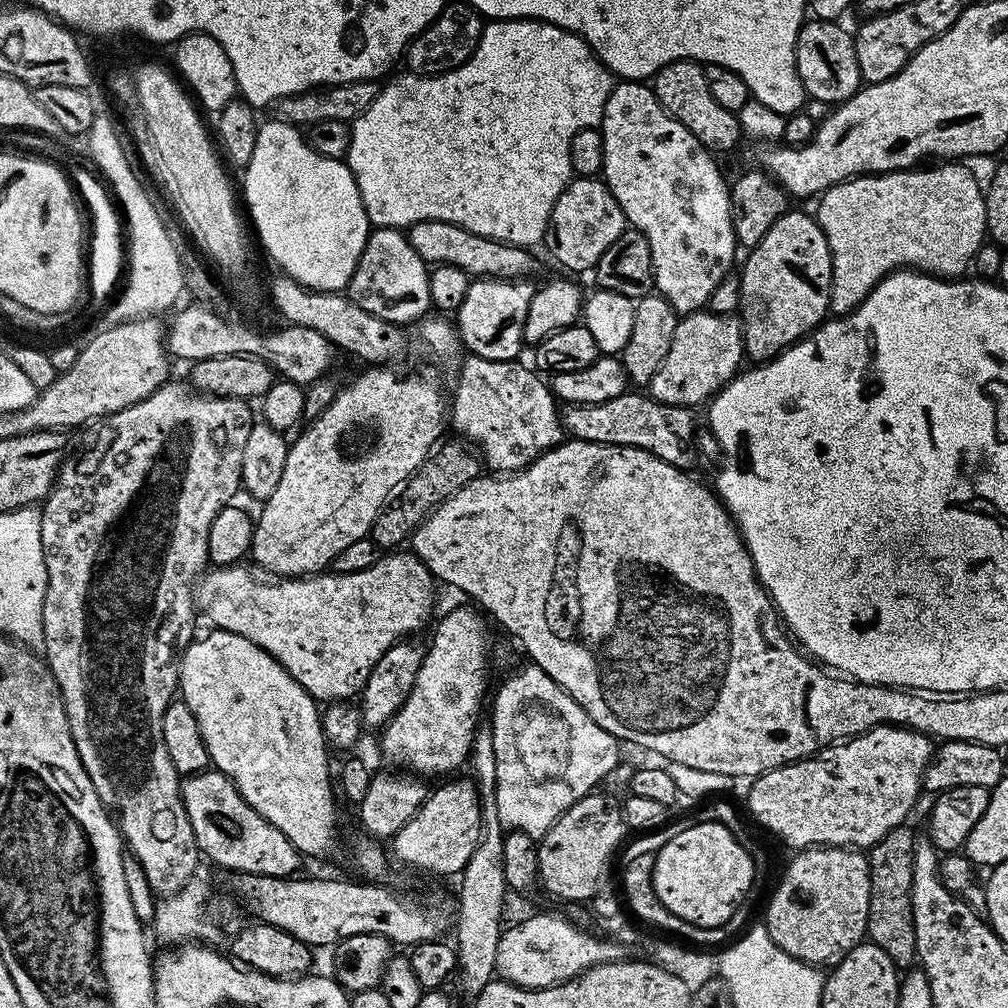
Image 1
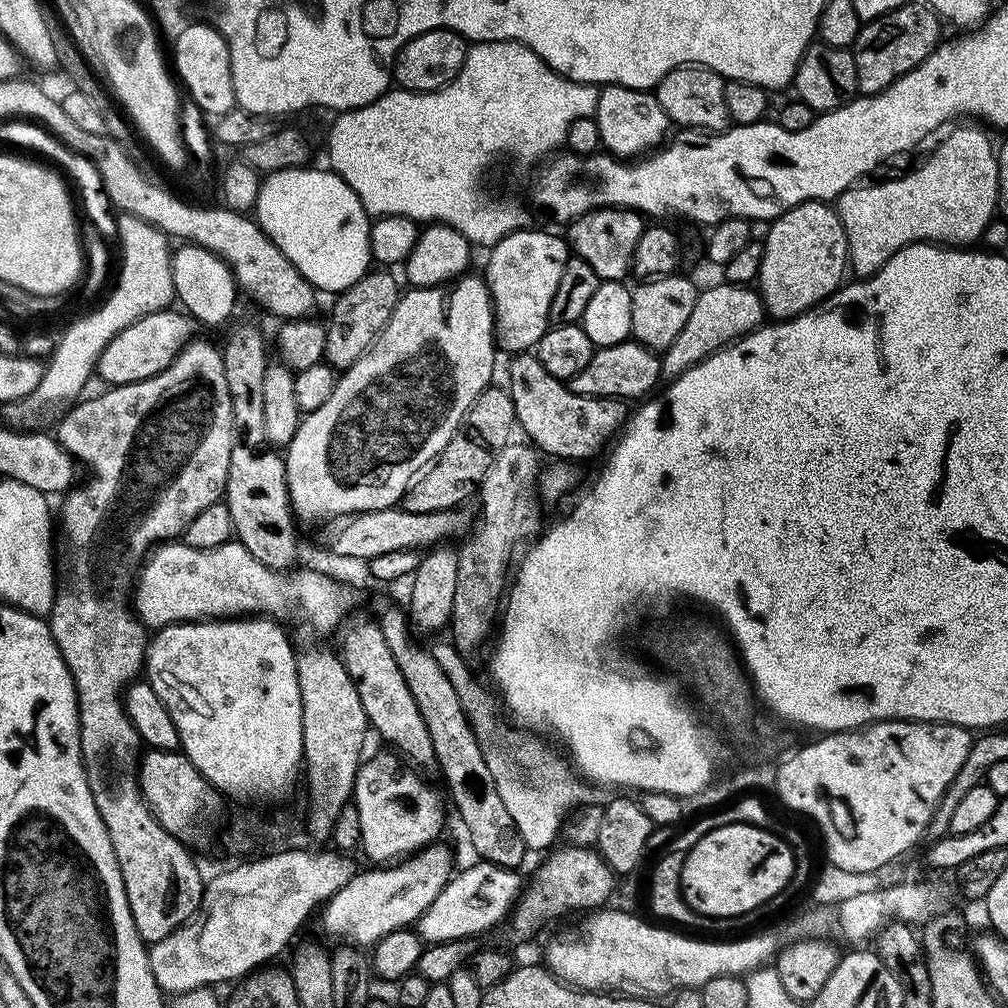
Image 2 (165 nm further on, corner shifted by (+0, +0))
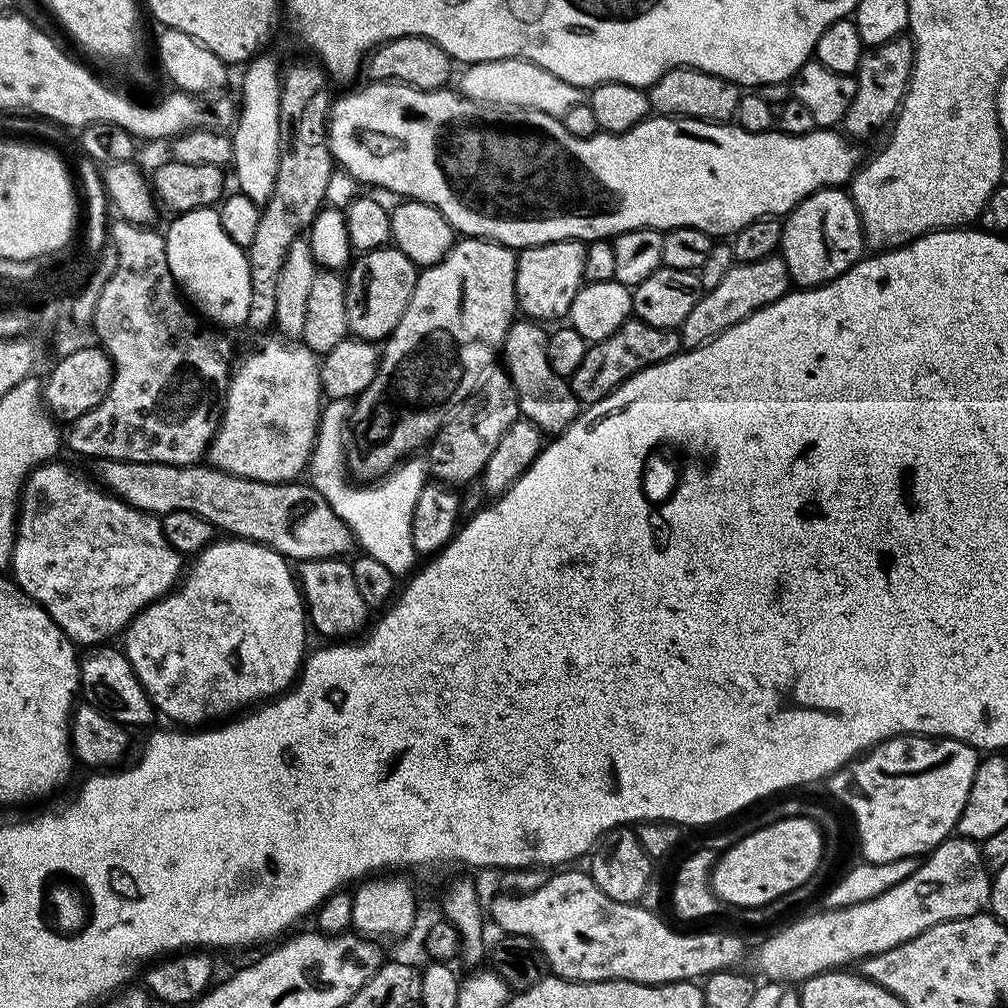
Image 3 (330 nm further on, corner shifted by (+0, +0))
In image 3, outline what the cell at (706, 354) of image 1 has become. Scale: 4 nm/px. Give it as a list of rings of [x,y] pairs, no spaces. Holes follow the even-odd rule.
[[[779,254],[762,258],[762,262],[733,263],[726,278],[722,278],[718,286],[707,289],[694,306],[694,310],[690,310],[686,322],[682,322],[678,330],[680,343],[688,350],[700,348],[733,328],[738,322],[742,322],[752,312],[787,296],[789,291],[790,281],[786,262]]]

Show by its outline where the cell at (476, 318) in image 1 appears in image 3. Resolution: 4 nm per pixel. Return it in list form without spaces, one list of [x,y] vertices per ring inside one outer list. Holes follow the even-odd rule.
[[[563,240],[523,249],[516,257],[517,309],[537,322],[563,321],[585,283],[584,250],[585,245],[578,240]]]

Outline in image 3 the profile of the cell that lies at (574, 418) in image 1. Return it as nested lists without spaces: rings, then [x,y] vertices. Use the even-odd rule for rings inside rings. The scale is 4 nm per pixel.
[[[531,318],[517,319],[508,329],[504,339],[502,367],[514,382],[521,417],[534,422],[534,426],[538,426],[541,432],[555,438],[565,432],[568,425],[580,415],[582,405],[572,392],[571,383],[565,377],[554,374],[554,370],[550,370],[550,362],[546,358],[547,341],[548,332],[543,323]]]

